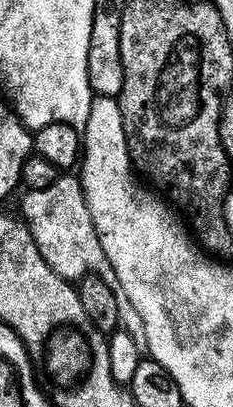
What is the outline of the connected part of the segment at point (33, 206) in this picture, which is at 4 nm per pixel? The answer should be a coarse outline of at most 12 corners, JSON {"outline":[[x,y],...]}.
{"outline":[[73,176],[21,202],[31,236],[64,282],[106,269]]}

